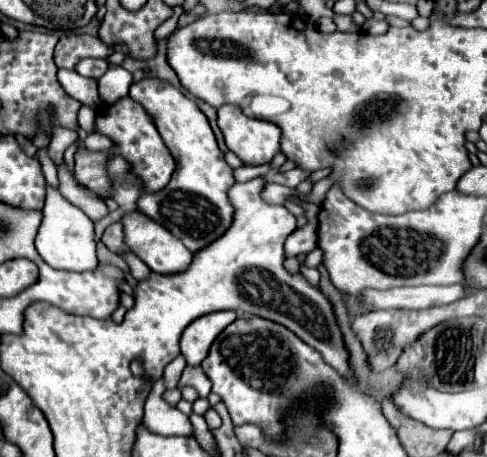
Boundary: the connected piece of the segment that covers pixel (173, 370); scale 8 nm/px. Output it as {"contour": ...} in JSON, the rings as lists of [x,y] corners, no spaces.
{"contour":[[[181,357],[173,359],[173,361],[165,367],[165,375],[163,375],[165,389],[175,389],[175,387],[179,385],[179,379],[181,379],[183,369],[185,369],[185,359],[181,359]]]}

